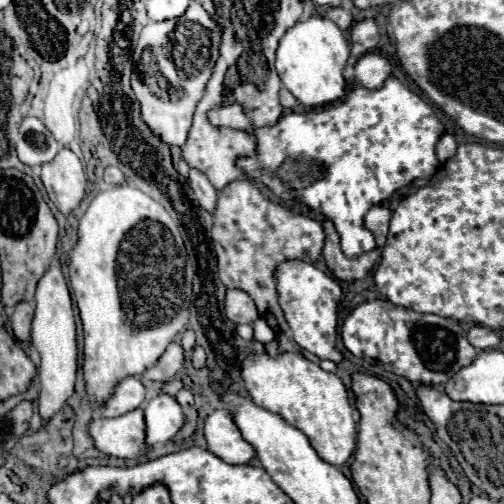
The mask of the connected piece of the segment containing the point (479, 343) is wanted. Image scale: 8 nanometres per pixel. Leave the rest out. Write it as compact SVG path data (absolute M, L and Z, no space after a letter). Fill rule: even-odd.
M474 325L474 327L468 331L468 341L470 341L476 349L484 351L484 349L494 349L494 347L498 347L500 335L498 335L496 331L488 329L488 327Z

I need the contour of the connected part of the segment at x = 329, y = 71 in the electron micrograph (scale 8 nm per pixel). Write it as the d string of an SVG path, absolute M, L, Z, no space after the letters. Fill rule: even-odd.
M314 15L306 21L298 21L284 33L276 51L276 71L282 83L302 105L320 107L344 97L346 91L342 71L346 67L348 55L350 47L340 27L328 17Z

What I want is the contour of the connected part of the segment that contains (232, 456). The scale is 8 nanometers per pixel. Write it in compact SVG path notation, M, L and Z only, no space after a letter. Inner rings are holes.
M216 409L212 415L208 415L204 425L204 437L208 449L230 465L250 463L250 459L254 459L256 455L252 445L248 445L240 437L240 431L232 421L230 411L226 409Z

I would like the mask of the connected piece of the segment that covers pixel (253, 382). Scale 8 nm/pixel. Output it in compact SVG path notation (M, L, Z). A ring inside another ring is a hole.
M252 353L242 361L240 373L254 403L298 427L326 463L340 467L348 461L356 449L356 421L346 387L336 373L324 371L318 363L298 353L280 353L276 357Z

